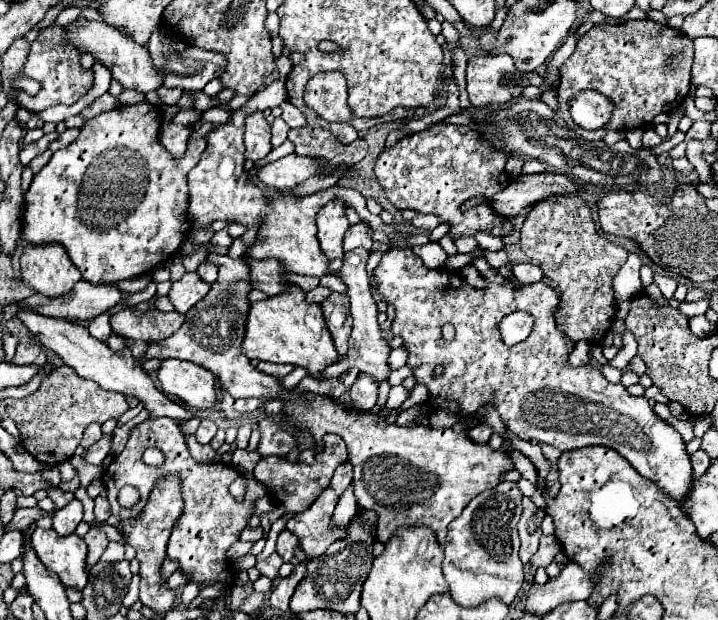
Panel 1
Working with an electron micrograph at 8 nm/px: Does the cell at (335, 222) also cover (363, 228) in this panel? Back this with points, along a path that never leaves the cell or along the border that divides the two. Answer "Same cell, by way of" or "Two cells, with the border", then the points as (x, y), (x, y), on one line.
Two cells, with the border (344, 252), (344, 236), (347, 232), (347, 229), (349, 229), (350, 225)

